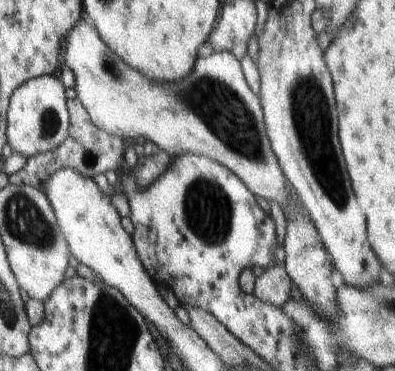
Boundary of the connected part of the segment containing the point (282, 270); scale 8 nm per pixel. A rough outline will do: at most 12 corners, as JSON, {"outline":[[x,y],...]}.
{"outline":[[272,264],[256,278],[251,299],[280,309],[292,298],[293,281]]}

